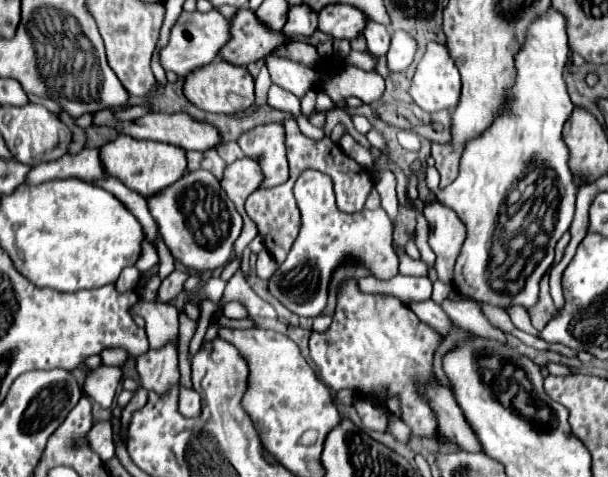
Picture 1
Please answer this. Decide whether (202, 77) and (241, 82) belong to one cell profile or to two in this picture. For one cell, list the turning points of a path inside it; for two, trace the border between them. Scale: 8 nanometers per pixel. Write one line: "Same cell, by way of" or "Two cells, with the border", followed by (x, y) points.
Same cell, by way of (222, 70)

